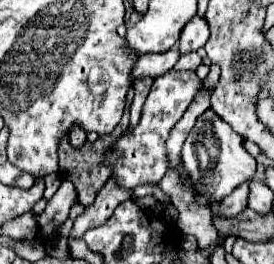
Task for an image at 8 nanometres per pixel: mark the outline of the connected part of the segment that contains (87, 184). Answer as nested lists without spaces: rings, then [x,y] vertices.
[[[133,89],[127,93],[127,109],[125,109],[125,115],[121,117],[119,125],[115,127],[115,131],[109,133],[109,135],[105,135],[105,137],[101,137],[101,139],[97,139],[95,143],[85,143],[81,149],[71,149],[69,139],[63,139],[63,141],[61,141],[61,147],[59,147],[61,175],[63,175],[65,179],[69,179],[69,181],[77,187],[79,201],[81,201],[83,205],[91,205],[93,199],[97,197],[99,189],[101,189],[101,187],[107,183],[107,179],[109,179],[109,167],[103,165],[103,153],[113,145],[113,141],[117,141],[117,139],[127,131],[127,127],[129,127],[129,105],[131,105],[131,103],[133,103]]]

